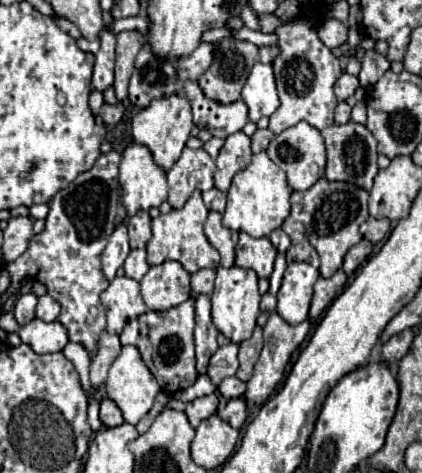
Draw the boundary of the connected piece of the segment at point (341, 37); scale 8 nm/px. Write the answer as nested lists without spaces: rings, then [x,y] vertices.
[[[324,18],[322,24],[318,26],[318,38],[328,46],[328,48],[338,48],[342,42],[348,38],[348,28],[334,20],[334,18]]]

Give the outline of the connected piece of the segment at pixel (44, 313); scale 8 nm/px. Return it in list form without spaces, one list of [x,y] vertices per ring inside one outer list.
[[[44,294],[44,296],[38,298],[36,318],[44,320],[44,322],[54,322],[58,314],[60,314],[60,304],[56,300],[52,300],[48,294]]]

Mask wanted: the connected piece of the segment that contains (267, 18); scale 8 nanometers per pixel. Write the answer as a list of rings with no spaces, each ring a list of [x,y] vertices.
[[[262,14],[260,18],[260,30],[262,32],[274,32],[278,26],[282,26],[282,20],[276,18],[274,14]]]

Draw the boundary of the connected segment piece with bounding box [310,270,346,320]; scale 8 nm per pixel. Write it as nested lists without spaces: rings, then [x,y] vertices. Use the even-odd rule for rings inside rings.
[[[338,270],[332,278],[318,278],[318,282],[314,284],[310,320],[316,320],[332,304],[332,300],[344,290],[344,284],[346,284],[346,274],[342,270]]]

